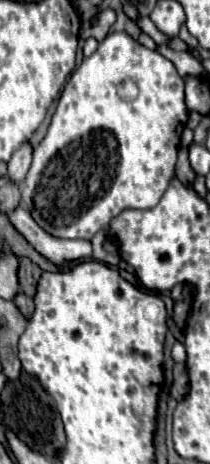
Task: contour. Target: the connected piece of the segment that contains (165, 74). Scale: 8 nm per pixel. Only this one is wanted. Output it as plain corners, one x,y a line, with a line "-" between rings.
125,32
109,34
95,54
85,58
65,84
49,130
35,148
33,164
23,184
19,184
23,206
47,234
55,238
85,240
91,240
99,230
105,230
125,208
153,208
175,176
177,150
187,118
183,78
175,64
159,52
141,46

